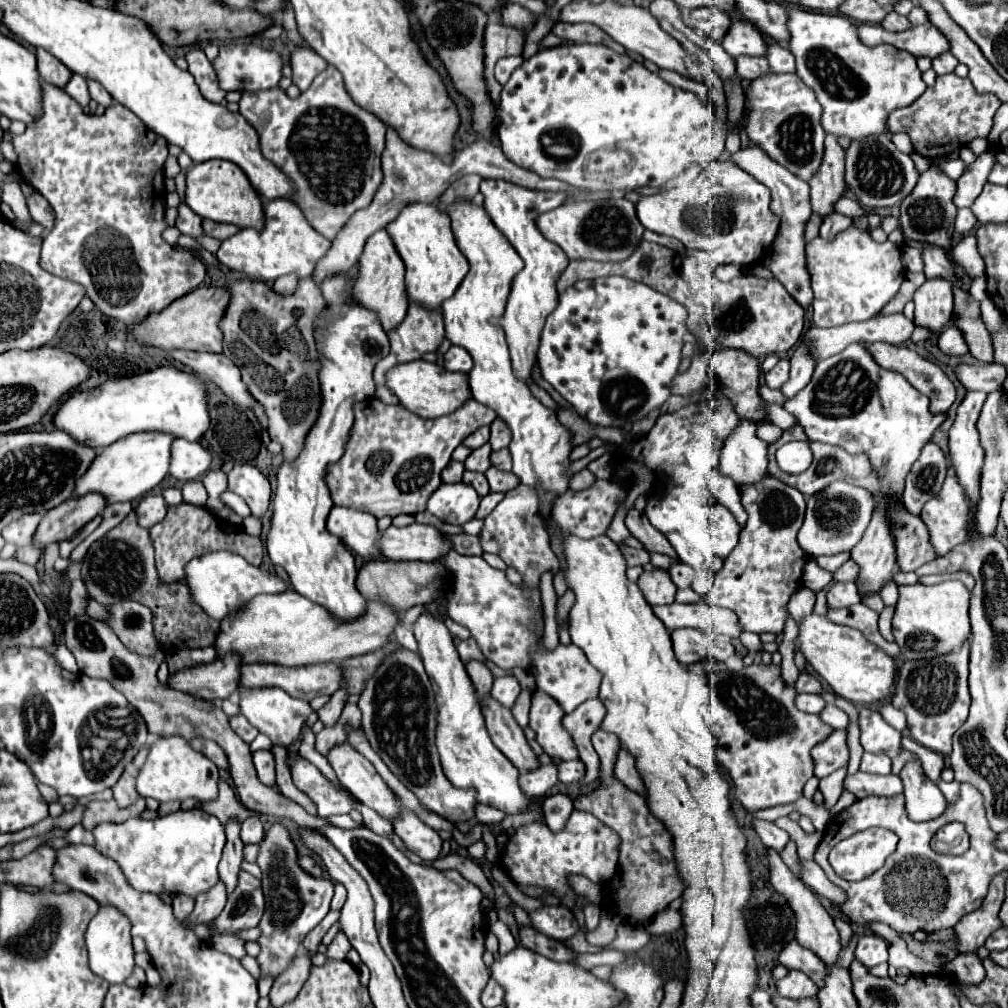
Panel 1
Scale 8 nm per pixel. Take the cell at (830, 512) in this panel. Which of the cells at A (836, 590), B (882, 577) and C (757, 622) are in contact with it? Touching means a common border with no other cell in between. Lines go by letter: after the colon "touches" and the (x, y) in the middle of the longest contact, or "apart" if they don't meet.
A: apart
B: touches (864, 531)
C: touches (800, 526)

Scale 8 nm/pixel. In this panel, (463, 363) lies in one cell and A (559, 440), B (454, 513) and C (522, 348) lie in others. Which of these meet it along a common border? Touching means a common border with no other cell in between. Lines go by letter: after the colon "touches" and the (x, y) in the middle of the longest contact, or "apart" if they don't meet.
A: touches (468, 354)
B: apart
C: apart

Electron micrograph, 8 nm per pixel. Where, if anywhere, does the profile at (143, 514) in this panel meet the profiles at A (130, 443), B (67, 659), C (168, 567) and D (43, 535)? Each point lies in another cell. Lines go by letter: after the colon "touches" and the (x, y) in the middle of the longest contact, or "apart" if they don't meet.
A: touches (145, 495)
B: apart
C: touches (162, 519)
D: apart

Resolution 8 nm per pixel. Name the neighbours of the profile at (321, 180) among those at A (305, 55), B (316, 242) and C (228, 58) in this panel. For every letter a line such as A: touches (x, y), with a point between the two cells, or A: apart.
A: touches (314, 78)
B: touches (311, 224)
C: touches (259, 90)

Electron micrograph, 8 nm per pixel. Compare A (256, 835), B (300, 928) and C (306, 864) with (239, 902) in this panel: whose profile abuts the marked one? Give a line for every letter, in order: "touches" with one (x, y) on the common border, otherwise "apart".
A: apart
B: touches (264, 902)
C: apart

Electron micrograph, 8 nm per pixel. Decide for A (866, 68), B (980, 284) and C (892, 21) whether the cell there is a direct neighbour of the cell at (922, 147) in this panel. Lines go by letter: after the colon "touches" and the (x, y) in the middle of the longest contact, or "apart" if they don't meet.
A: touches (900, 107)
B: apart
C: apart

